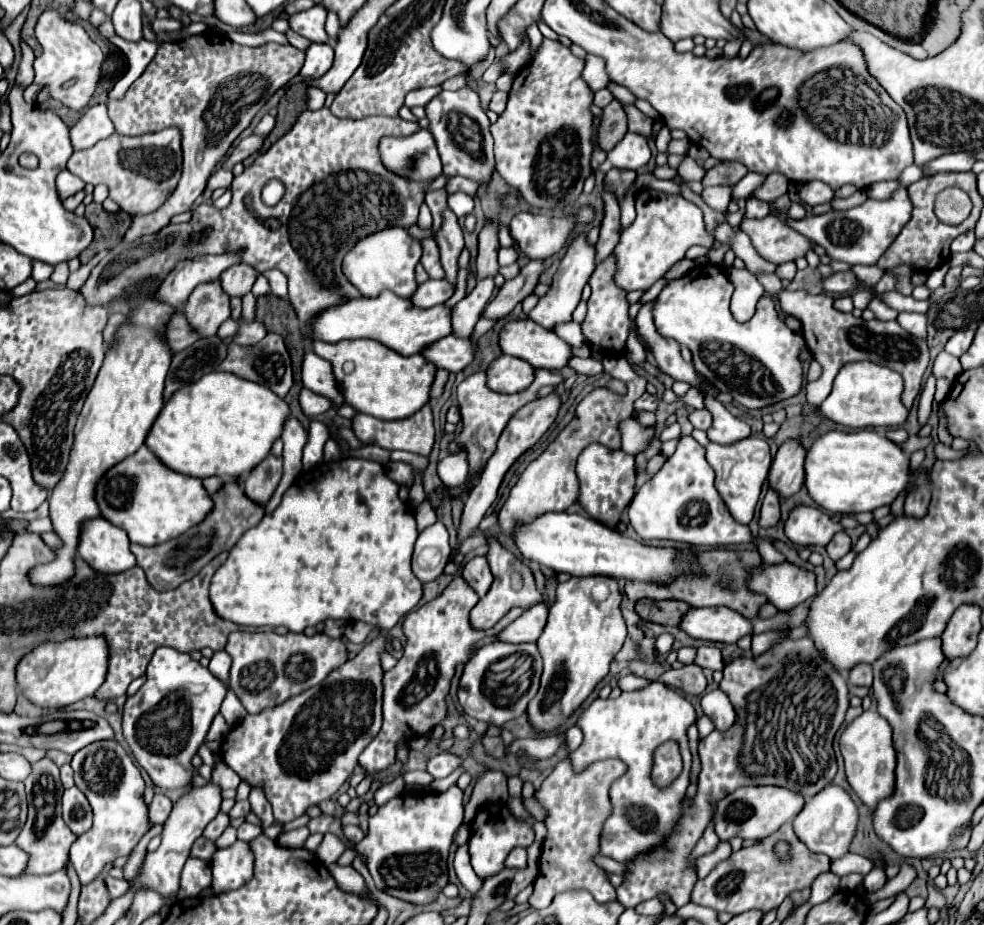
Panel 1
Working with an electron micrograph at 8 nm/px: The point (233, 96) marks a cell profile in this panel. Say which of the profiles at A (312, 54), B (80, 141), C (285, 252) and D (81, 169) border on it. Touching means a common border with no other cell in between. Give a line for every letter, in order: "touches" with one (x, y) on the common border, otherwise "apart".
A: touches (303, 62)
B: touches (109, 117)
C: touches (145, 234)
D: touches (181, 166)

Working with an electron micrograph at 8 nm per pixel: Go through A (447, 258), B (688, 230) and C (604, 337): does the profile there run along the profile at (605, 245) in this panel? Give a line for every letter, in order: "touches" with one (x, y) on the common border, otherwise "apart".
A: apart
B: touches (617, 242)
C: touches (604, 259)

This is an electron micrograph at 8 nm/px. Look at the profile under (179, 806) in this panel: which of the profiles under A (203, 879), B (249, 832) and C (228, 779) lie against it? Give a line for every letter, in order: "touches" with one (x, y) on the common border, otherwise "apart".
A: touches (180, 876)
B: apart
C: touches (216, 784)

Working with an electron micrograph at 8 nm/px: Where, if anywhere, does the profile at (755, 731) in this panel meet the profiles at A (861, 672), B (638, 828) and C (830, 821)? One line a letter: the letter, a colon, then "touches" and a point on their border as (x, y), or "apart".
A: touches (847, 680)
B: touches (664, 839)
C: touches (818, 792)

